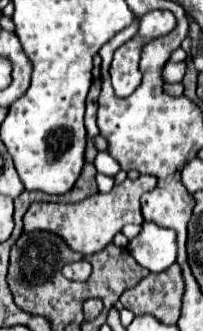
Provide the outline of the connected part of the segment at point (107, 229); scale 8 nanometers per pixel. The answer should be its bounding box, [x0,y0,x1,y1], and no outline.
[23,174,157,256]

